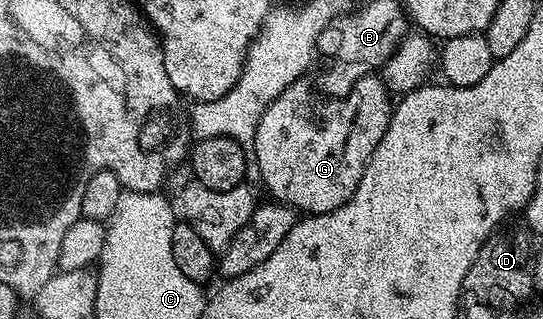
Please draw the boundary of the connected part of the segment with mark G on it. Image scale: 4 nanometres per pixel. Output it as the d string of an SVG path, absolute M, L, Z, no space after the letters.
M368 72L365 78L356 78L354 88L344 98L316 102L317 95L301 80L287 86L262 112L258 120L258 128L254 140L250 143L254 155L254 170L260 173L264 186L271 197L284 203L298 212L308 214L325 214L350 200L362 180L362 172L368 163L368 157L378 148L378 140L386 132L390 124L390 116L394 105L390 91L384 85L383 77Z

